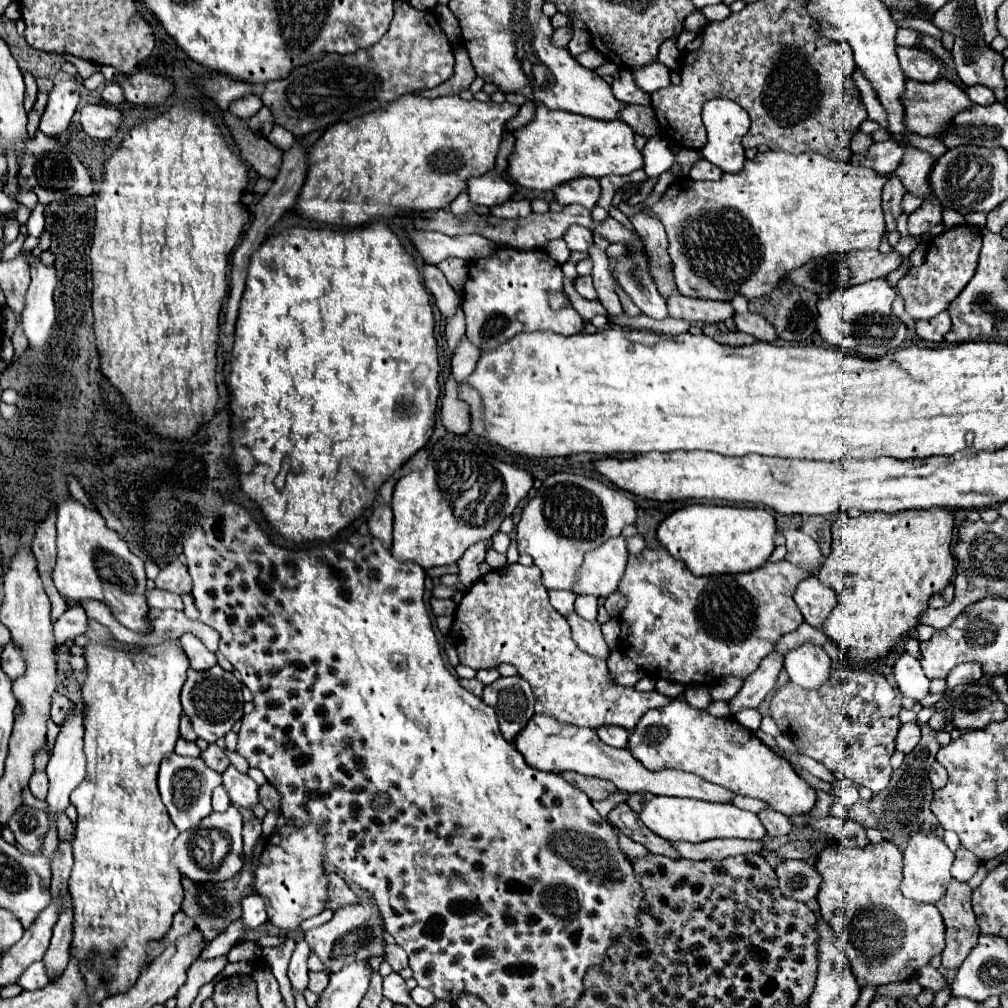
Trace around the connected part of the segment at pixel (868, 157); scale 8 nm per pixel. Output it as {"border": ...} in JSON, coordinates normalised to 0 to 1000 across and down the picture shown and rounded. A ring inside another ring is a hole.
{"border":[[[882,138],[882,140],[866,140],[858,152],[846,152],[844,162],[854,166],[864,166],[874,174],[886,172],[896,156],[896,146]]]}

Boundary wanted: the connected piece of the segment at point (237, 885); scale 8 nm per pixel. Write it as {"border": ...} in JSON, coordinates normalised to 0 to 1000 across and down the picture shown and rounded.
{"border":[[[257,834],[255,836],[255,842],[251,846],[251,852],[245,852],[241,856],[241,862],[227,874],[221,874],[221,876],[193,876],[186,870],[180,872],[180,878],[182,878],[182,884],[184,884],[184,892],[182,892],[182,904],[193,912],[197,924],[201,926],[203,932],[213,932],[213,928],[217,928],[219,924],[225,922],[225,918],[233,912],[237,912],[239,908],[239,892],[241,888],[245,888],[249,876],[251,876],[251,864],[253,860],[257,858],[257,848],[261,846],[261,840],[263,836]]]}

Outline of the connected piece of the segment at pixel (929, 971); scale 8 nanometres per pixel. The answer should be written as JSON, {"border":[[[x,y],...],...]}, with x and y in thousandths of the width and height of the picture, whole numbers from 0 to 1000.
{"border":[[[918,957],[914,963],[912,963],[912,969],[910,969],[910,975],[916,979],[916,981],[924,981],[924,983],[934,983],[938,981],[941,975],[939,971],[930,963],[926,961],[924,957]]]}

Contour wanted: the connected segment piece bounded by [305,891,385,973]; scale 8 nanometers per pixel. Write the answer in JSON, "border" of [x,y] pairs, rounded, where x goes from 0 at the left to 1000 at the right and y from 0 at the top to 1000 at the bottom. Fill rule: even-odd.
{"border":[[[364,884],[356,886],[354,896],[336,900],[330,906],[330,912],[314,922],[307,922],[303,926],[303,934],[307,936],[309,943],[328,961],[328,965],[344,959],[346,955],[354,953],[366,953],[368,949],[382,949],[382,920],[380,910],[376,908],[376,900],[372,892]]]}

